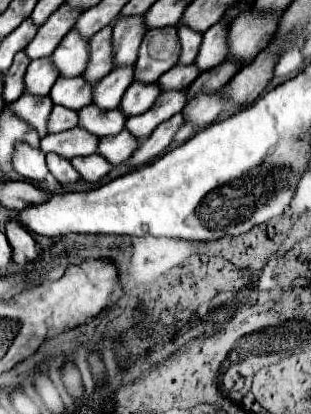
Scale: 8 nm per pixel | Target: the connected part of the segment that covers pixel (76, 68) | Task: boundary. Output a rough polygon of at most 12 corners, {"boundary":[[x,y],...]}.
{"boundary":[[71,30],[51,54],[59,76],[79,76],[87,40]]}

